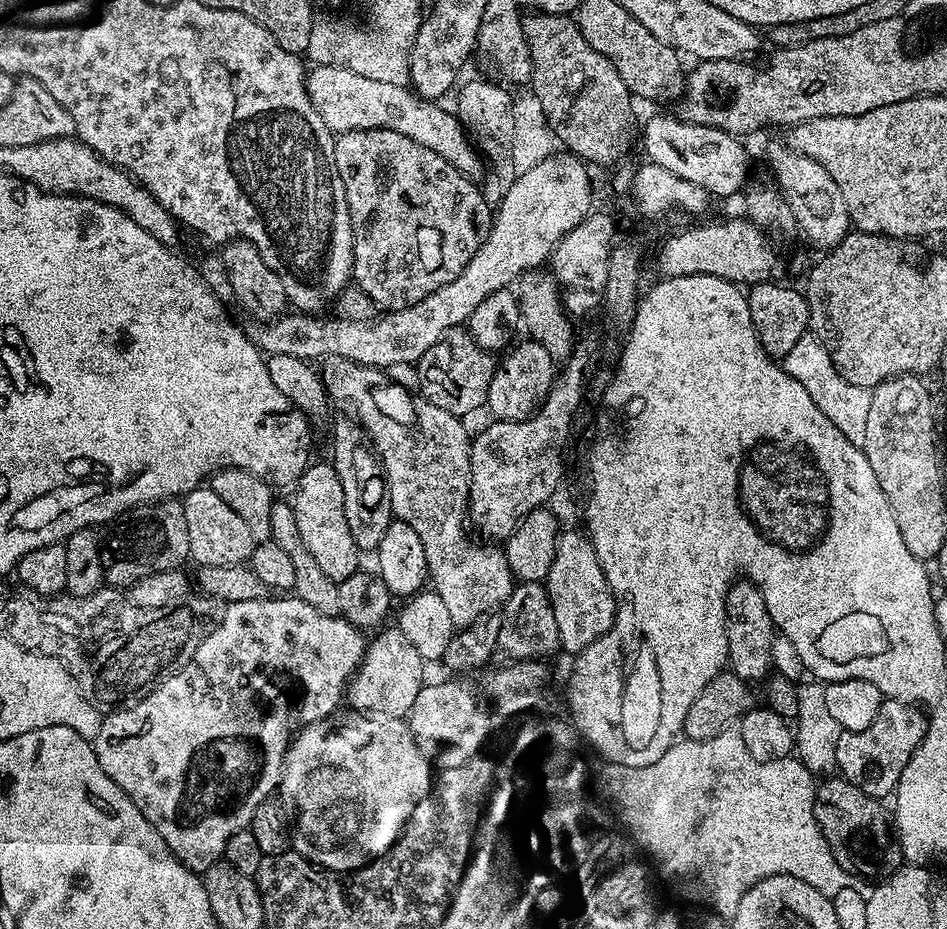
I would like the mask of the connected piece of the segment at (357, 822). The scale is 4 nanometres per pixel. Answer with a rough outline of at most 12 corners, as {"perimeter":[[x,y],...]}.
{"perimeter":[[337,710],[293,735],[290,844],[341,874],[431,791],[407,719]]}

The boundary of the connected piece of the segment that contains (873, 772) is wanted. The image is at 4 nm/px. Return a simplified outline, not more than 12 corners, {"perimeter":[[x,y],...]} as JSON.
{"perimeter":[[885,699],[843,731],[836,767],[867,796],[895,793],[925,743],[927,715]]}

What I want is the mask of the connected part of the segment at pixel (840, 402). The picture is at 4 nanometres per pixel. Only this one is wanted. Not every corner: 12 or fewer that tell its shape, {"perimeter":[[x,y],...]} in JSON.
{"perimeter":[[811,334],[782,361],[818,410],[866,442],[869,389],[854,386]]}

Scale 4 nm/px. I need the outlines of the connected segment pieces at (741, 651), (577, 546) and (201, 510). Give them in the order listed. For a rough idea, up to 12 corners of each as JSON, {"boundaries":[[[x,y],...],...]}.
{"boundaries":[[[737,579],[724,598],[730,671],[749,682],[773,671],[778,629],[766,598]],[[561,531],[546,587],[563,651],[612,629],[616,599],[583,531]],[[214,494],[182,500],[189,557],[200,566],[247,565],[258,541]]]}

